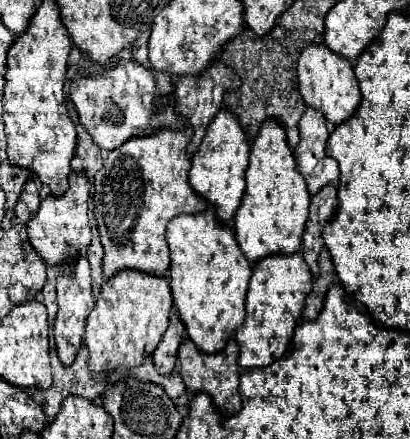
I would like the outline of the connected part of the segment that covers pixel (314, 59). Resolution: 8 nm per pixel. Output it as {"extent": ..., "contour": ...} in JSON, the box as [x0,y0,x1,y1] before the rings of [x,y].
{"extent":[298,44,362,126],"contour":[[[324,44],[308,46],[302,50],[298,58],[298,92],[306,106],[320,110],[324,118],[334,126],[346,122],[352,116],[352,112],[358,110],[362,100],[352,64],[342,56],[336,56]]]}

